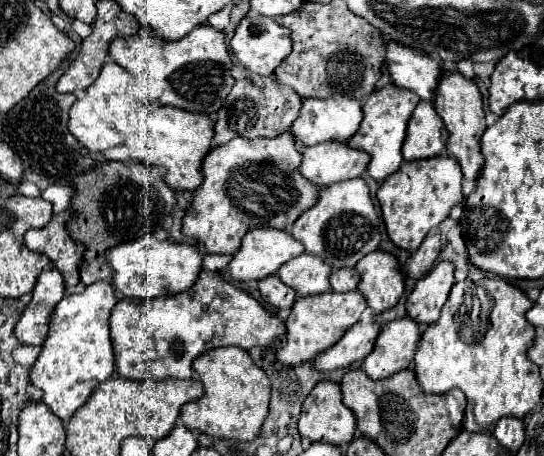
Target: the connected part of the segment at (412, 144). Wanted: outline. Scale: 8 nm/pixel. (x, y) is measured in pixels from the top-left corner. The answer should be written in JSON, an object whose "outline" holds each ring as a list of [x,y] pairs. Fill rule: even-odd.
{"outline":[[[420,101],[412,119],[408,121],[406,139],[402,145],[402,155],[406,161],[430,159],[446,153],[448,131],[434,111],[432,101]]]}

